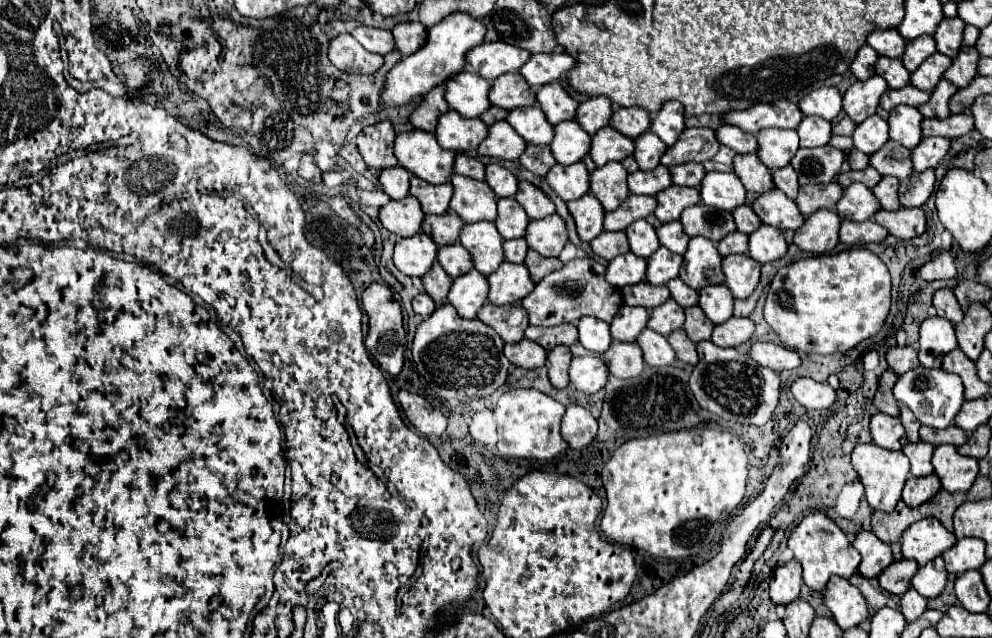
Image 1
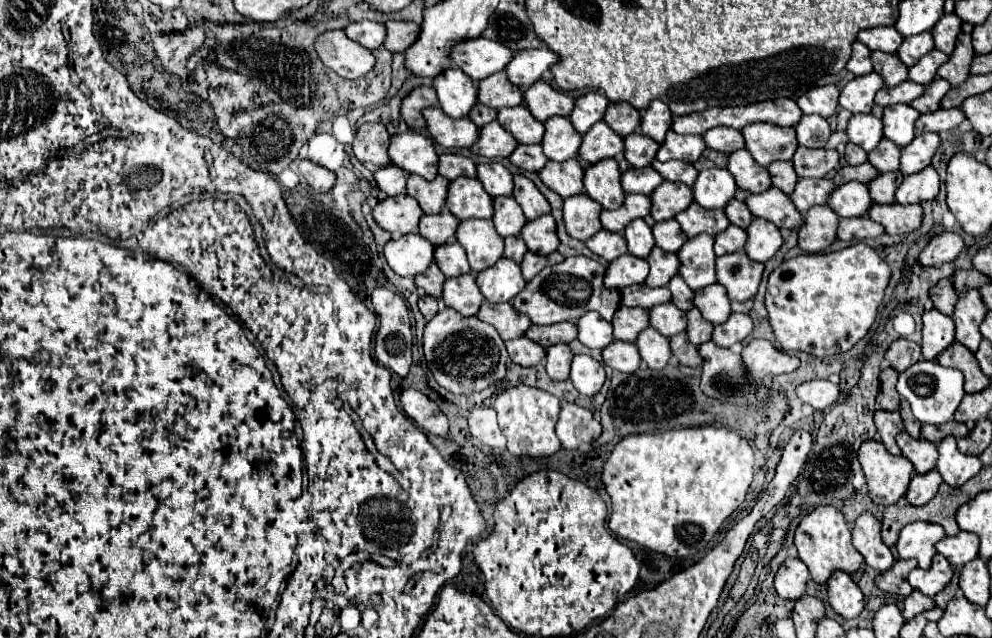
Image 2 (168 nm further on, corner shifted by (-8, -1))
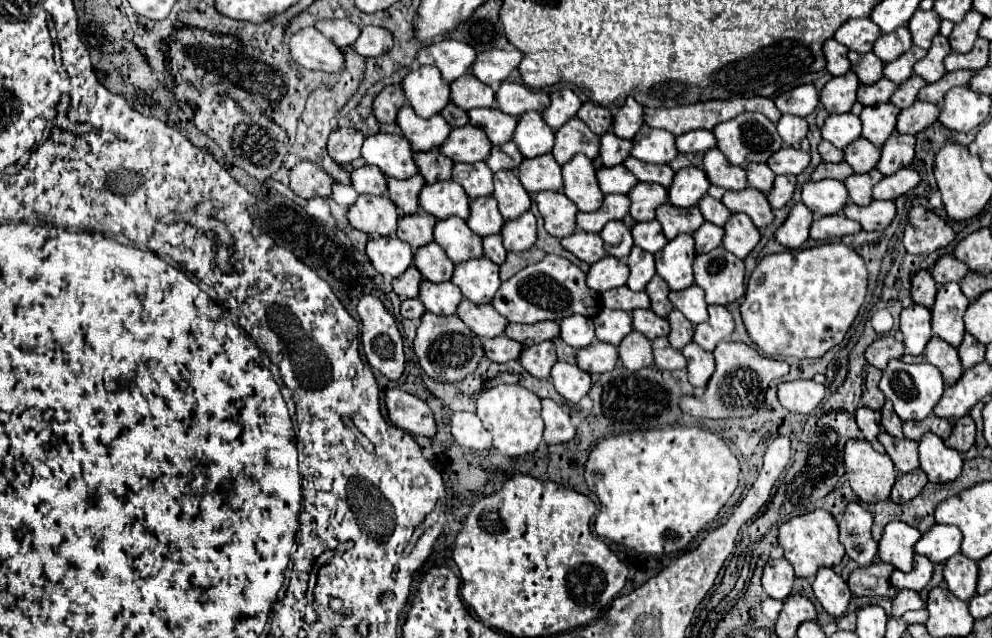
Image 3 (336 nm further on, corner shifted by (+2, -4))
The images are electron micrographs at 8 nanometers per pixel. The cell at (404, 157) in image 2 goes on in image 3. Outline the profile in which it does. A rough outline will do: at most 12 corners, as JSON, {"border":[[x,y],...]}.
{"border":[[398,134],[368,136],[366,164],[388,178],[418,174],[410,142]]}

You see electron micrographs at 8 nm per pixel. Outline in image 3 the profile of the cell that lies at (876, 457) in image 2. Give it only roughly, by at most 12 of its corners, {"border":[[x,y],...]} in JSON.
{"border":[[866,440],[844,450],[850,488],[866,504],[890,498],[896,468]]}

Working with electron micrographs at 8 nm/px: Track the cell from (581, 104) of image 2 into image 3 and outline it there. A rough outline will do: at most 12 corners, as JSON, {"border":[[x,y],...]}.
{"border":[[570,88],[552,92],[552,104],[542,112],[558,130],[576,118],[582,100]]}

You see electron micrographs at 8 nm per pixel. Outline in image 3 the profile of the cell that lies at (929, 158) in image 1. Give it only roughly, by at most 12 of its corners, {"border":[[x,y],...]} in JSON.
{"border":[[894,132],[882,146],[876,168],[890,176],[908,168],[916,154],[916,136]]}

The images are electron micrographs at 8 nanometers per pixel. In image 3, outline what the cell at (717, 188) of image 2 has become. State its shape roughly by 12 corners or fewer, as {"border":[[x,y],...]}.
{"border":[[692,166],[676,172],[668,188],[670,204],[696,206],[708,194],[710,180]]}

